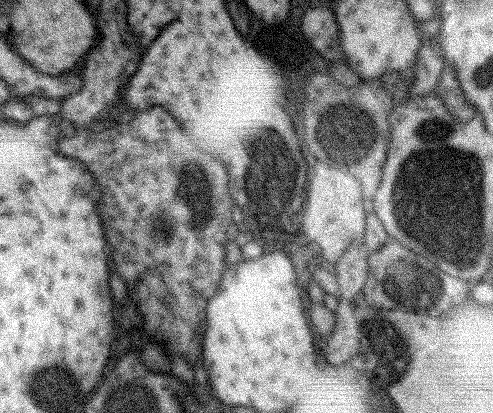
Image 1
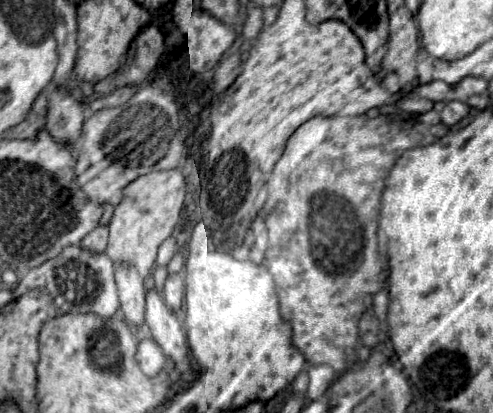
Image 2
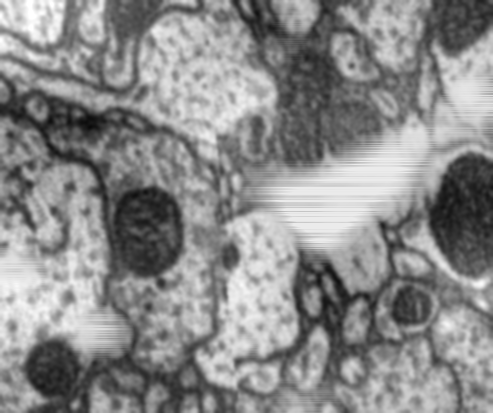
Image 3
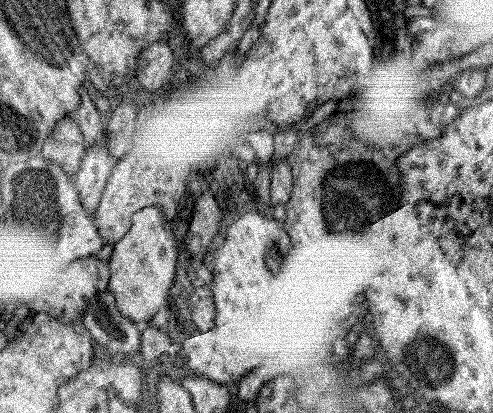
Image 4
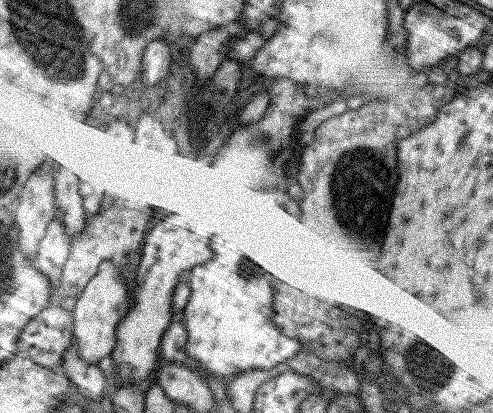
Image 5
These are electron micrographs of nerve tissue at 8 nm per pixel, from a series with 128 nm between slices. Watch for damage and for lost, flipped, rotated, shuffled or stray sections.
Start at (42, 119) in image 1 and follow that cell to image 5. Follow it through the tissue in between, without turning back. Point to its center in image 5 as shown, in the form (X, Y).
(469, 63)

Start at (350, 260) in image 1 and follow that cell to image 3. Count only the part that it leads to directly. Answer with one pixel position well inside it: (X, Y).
(355, 329)

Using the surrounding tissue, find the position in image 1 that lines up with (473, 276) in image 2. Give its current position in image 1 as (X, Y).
(26, 271)

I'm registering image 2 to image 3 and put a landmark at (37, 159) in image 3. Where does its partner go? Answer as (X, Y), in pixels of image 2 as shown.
(457, 151)

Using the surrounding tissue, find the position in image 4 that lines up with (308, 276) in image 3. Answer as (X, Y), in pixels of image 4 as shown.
(198, 284)

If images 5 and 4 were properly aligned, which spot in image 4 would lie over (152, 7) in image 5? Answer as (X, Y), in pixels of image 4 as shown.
(153, 18)

